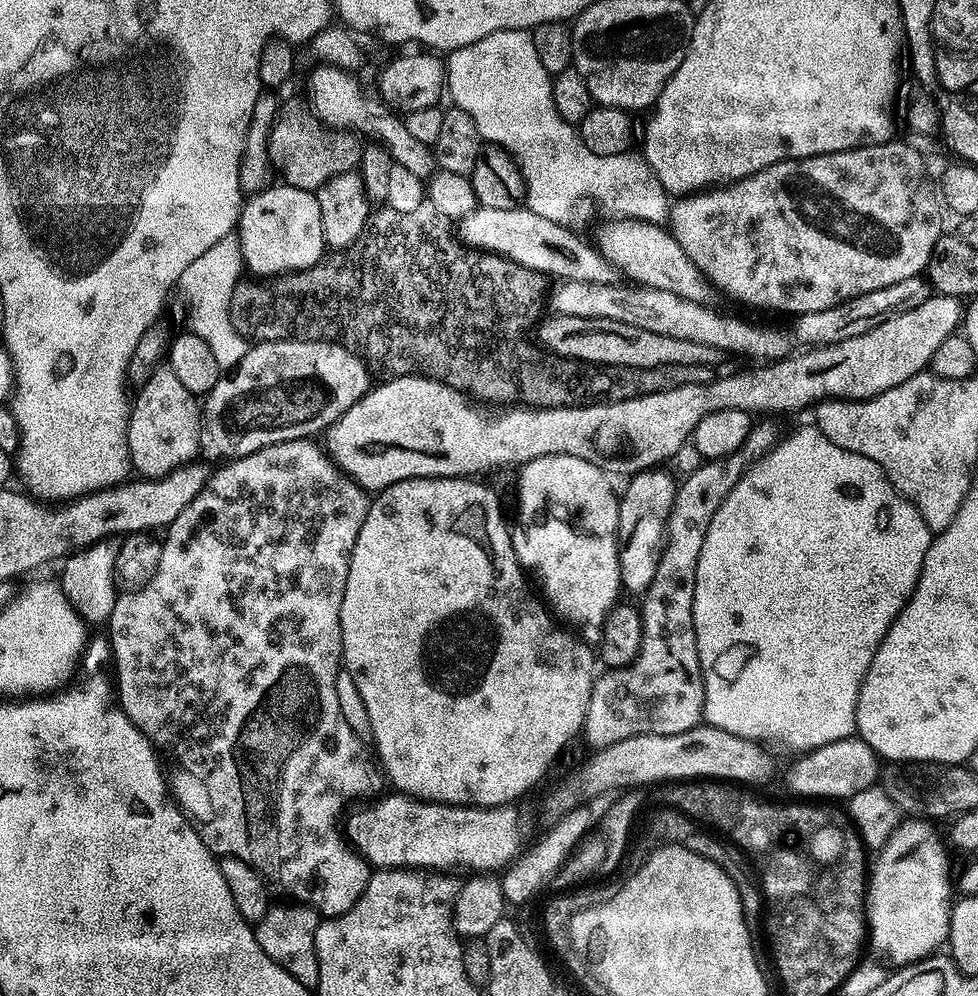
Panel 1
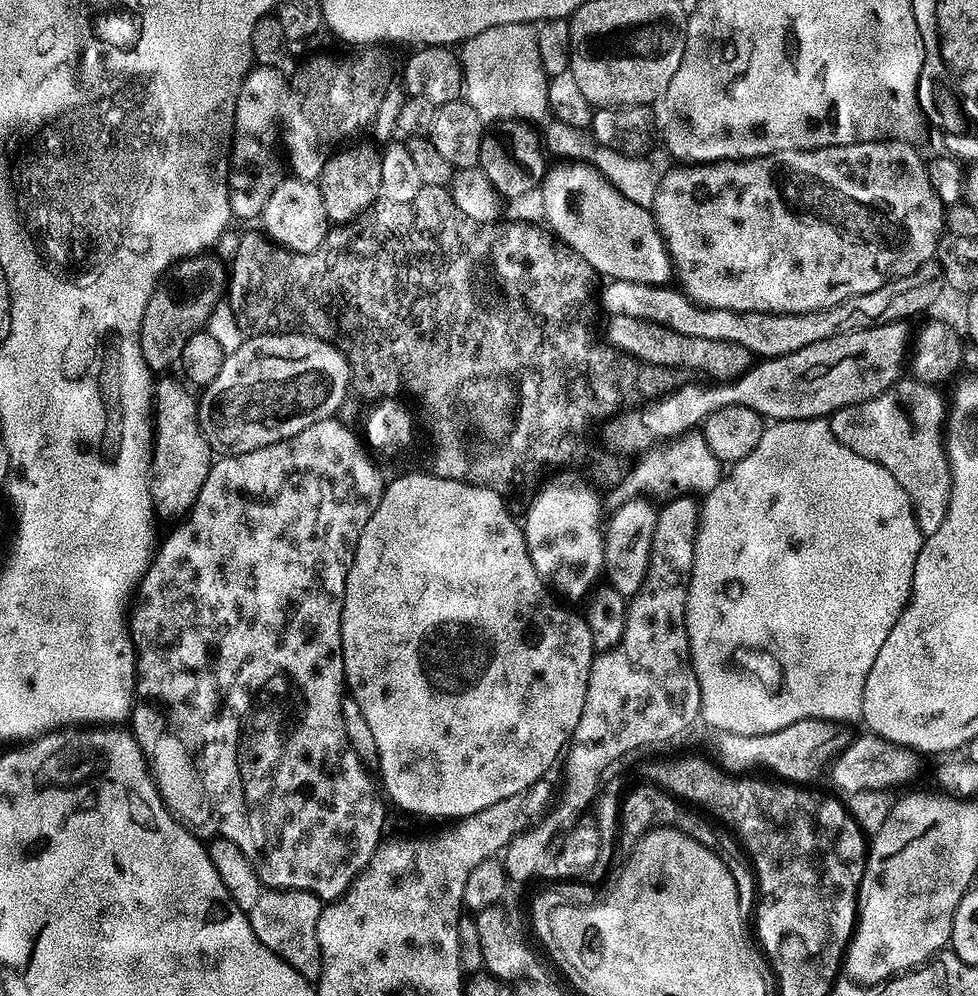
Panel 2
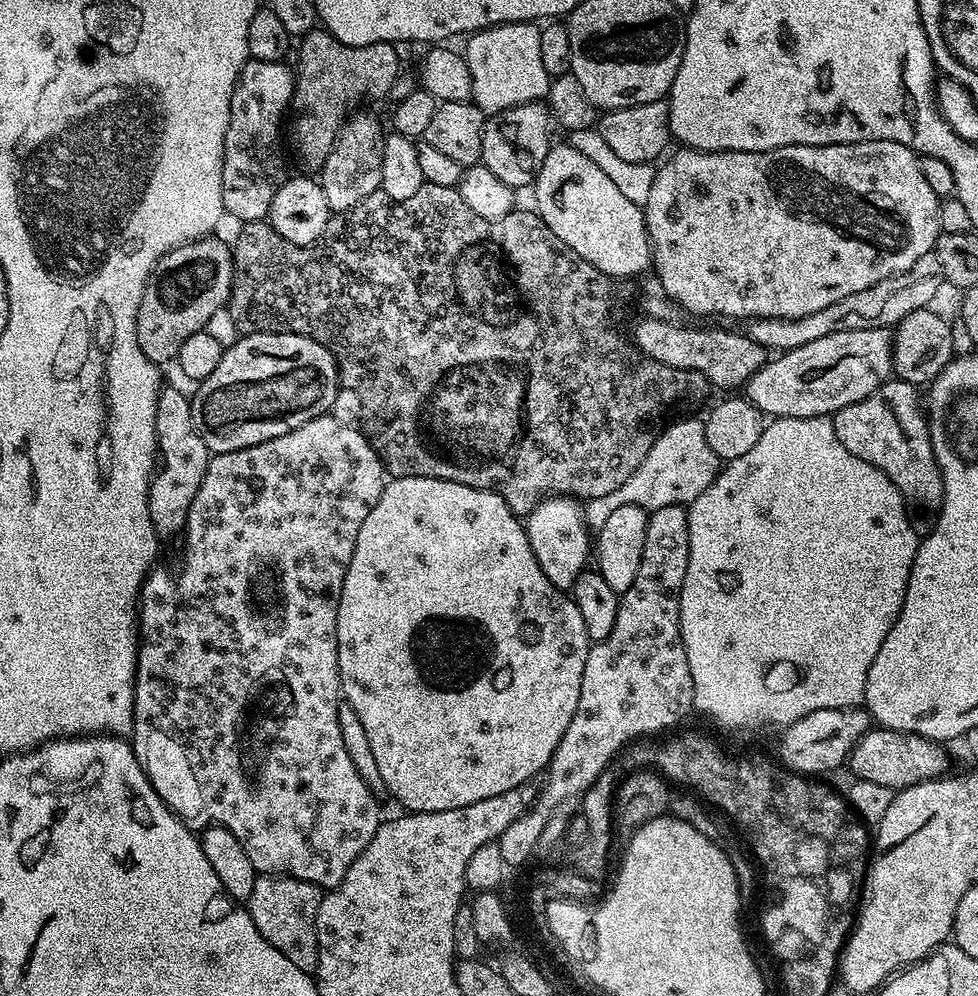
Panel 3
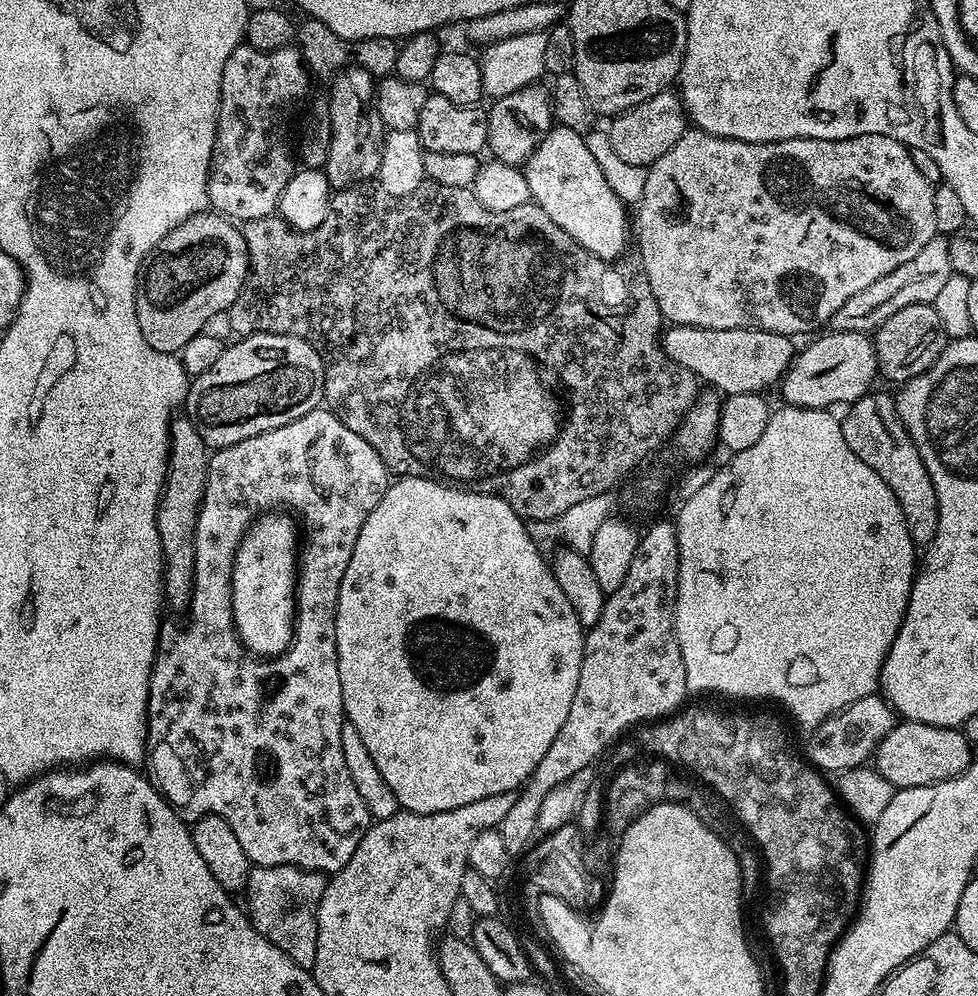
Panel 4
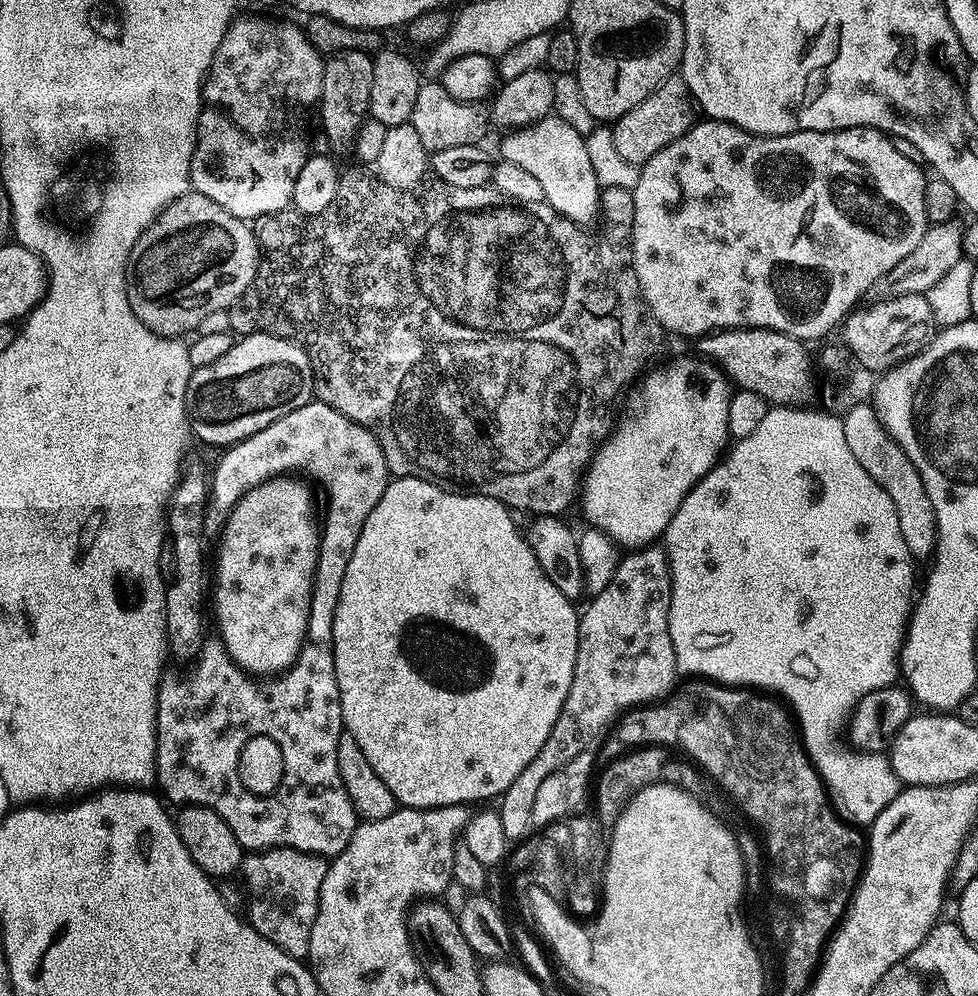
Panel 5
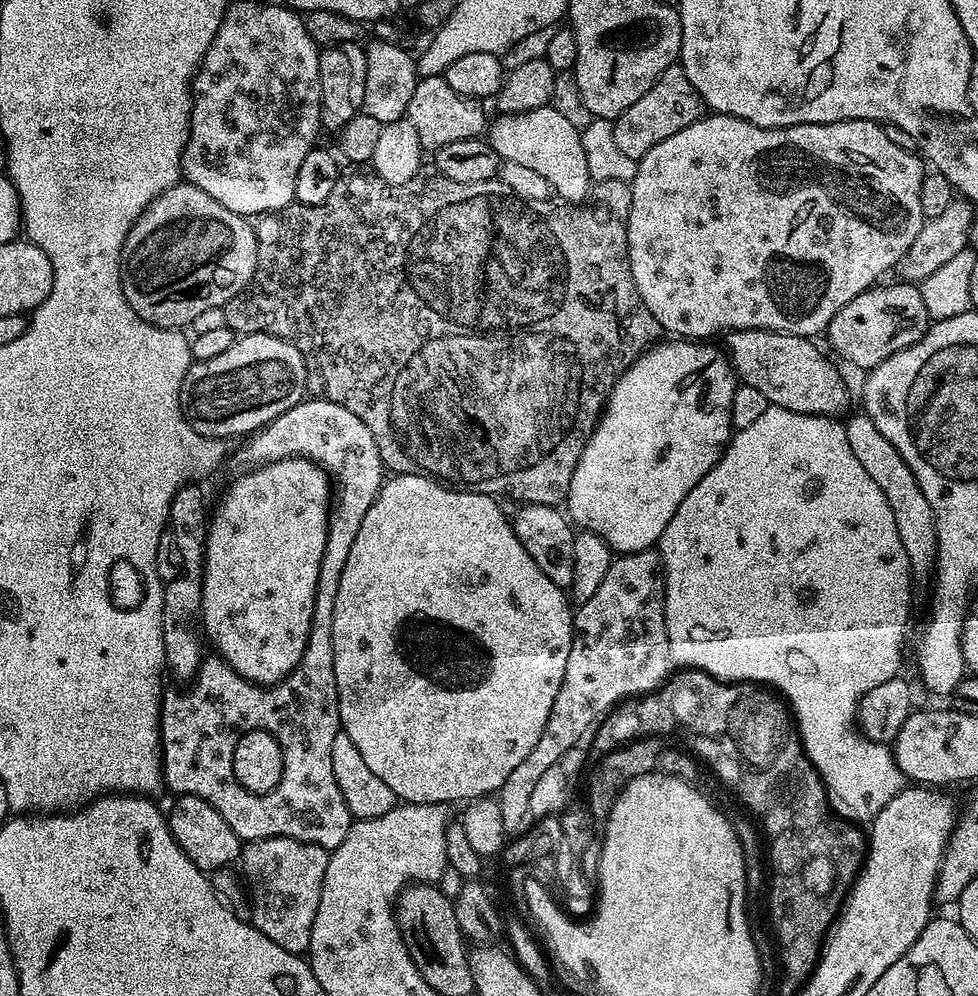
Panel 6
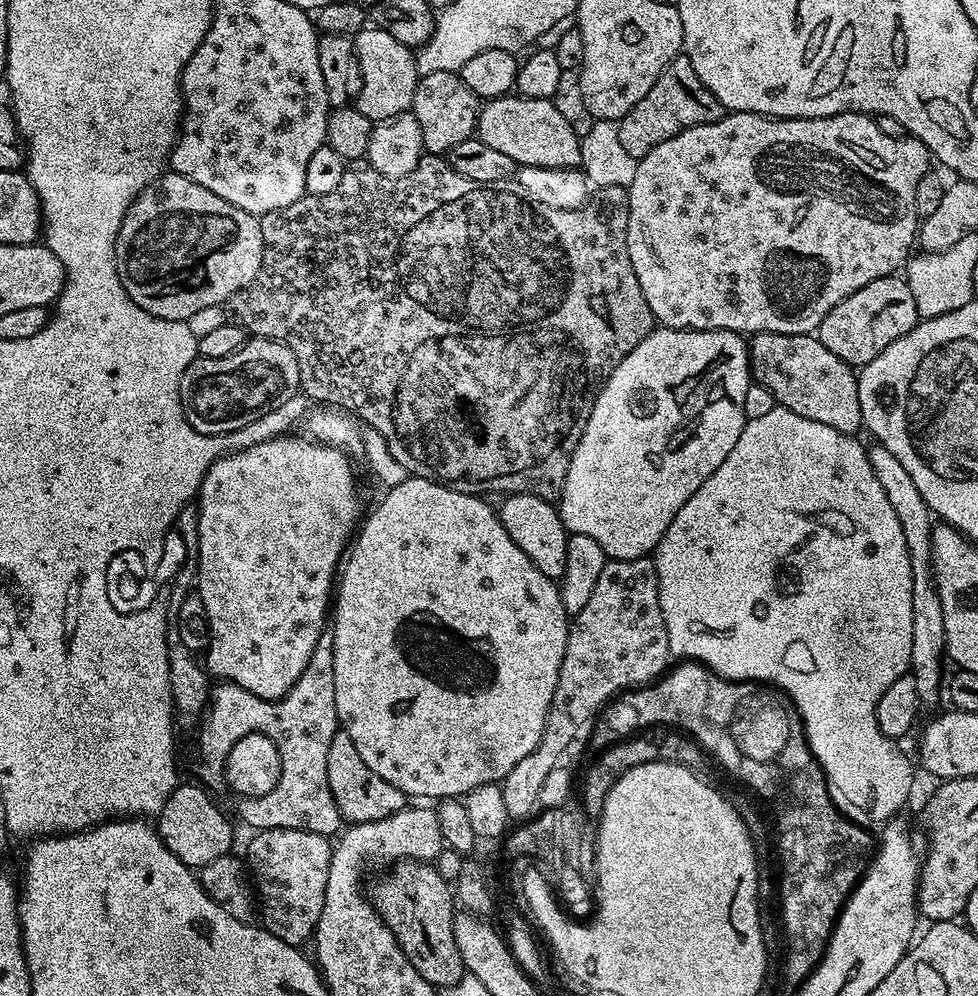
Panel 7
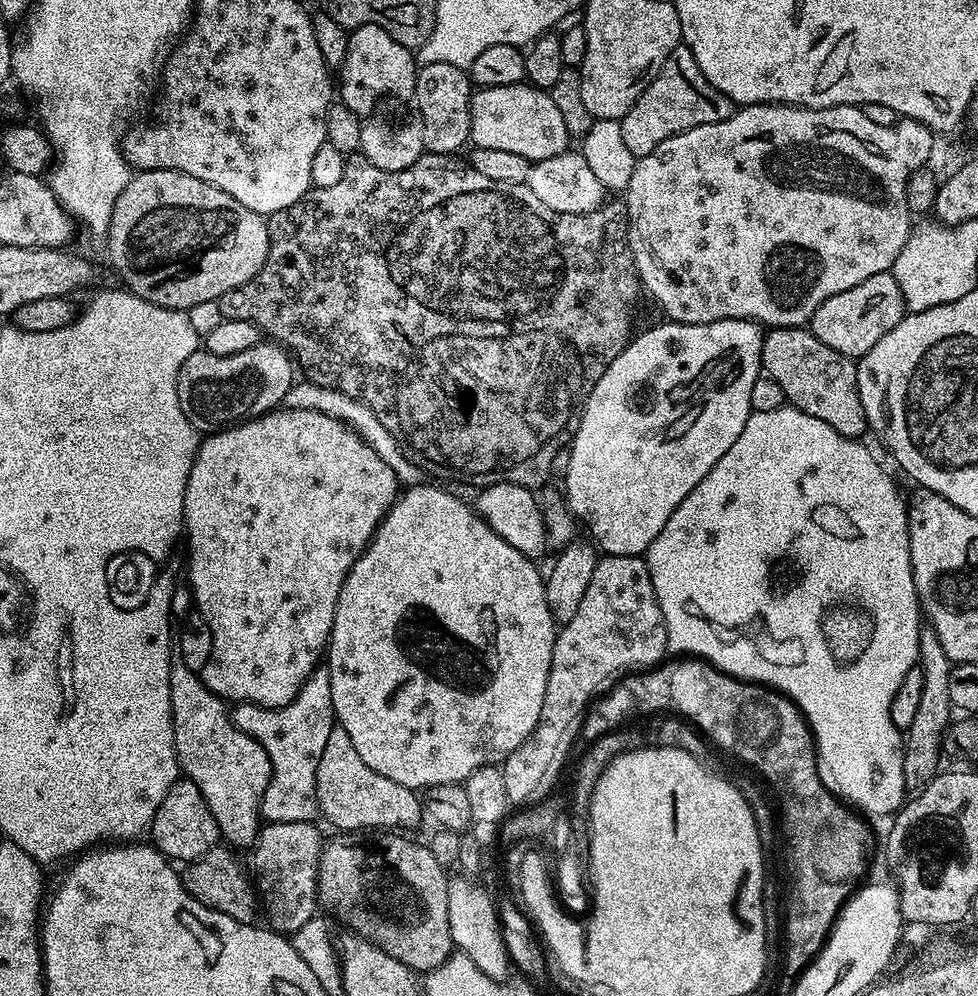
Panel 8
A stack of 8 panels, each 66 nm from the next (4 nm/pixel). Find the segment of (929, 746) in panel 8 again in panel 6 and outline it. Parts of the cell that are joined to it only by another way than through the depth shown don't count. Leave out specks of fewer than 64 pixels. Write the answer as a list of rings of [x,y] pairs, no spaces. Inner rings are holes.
[[[867,414],[849,415],[844,424],[846,442],[850,442],[850,450],[854,450],[854,458],[862,462],[866,474],[874,478],[878,490],[886,494],[886,502],[890,502],[890,510],[894,510],[894,526],[898,526],[898,538],[902,538],[902,547],[906,549],[906,558],[912,567],[912,578],[917,585],[931,585],[936,570],[936,548],[938,546],[938,530],[936,515],[930,510],[930,502],[926,502],[926,494],[922,494],[922,486],[918,486],[918,478],[914,478],[914,470],[906,466],[902,454],[894,450],[894,446],[874,426]]]

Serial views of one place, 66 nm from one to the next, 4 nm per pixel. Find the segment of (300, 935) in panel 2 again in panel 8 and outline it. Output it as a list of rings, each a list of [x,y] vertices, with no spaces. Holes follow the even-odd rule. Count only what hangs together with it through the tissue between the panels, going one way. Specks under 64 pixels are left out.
[[[312,822],[265,823],[250,849],[250,876],[258,893],[262,912],[268,915],[272,931],[291,934],[310,922],[318,912],[316,887],[320,856],[324,853],[325,837],[320,837]]]

